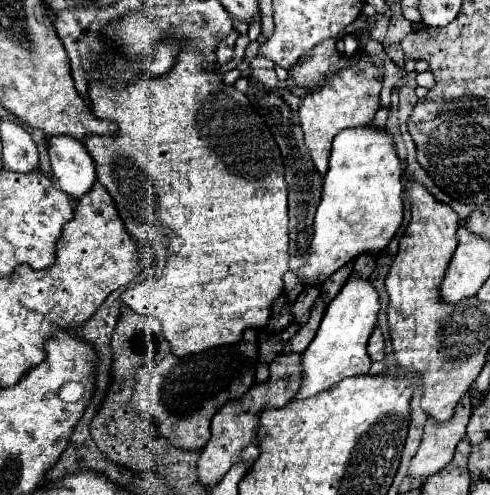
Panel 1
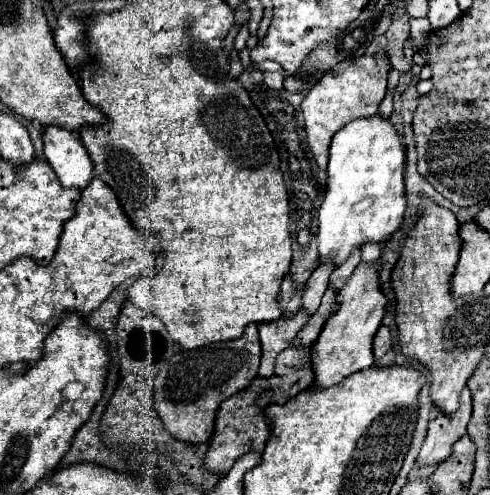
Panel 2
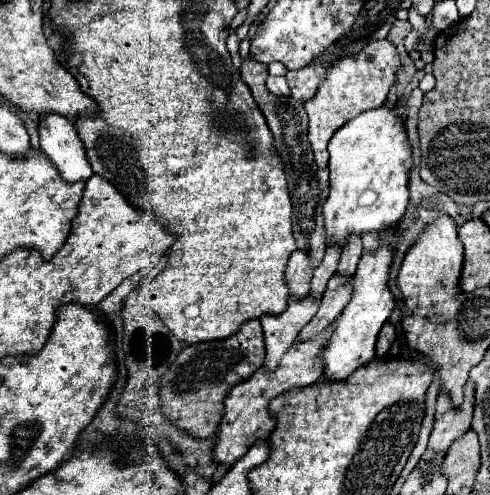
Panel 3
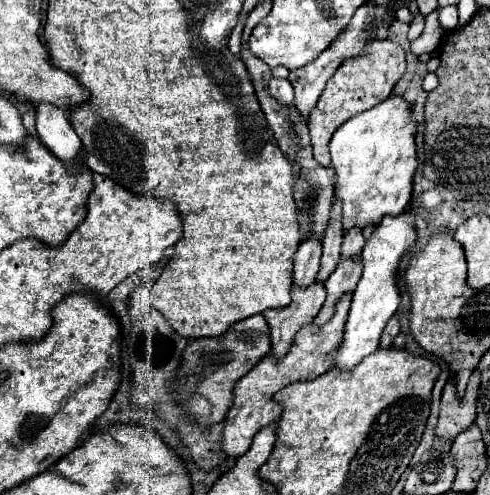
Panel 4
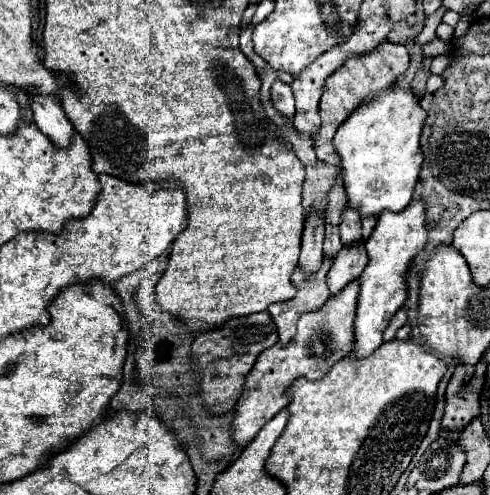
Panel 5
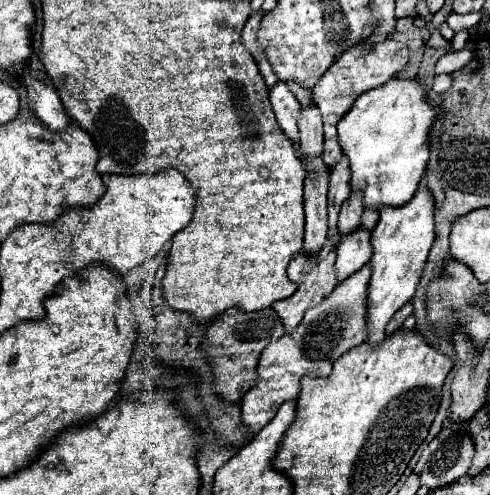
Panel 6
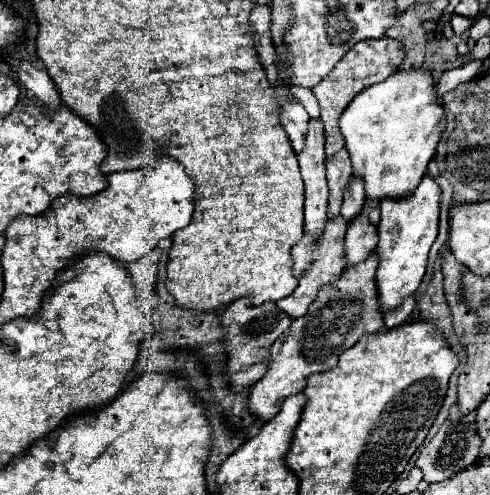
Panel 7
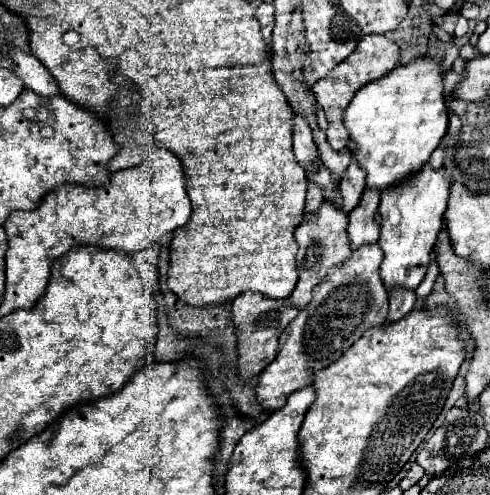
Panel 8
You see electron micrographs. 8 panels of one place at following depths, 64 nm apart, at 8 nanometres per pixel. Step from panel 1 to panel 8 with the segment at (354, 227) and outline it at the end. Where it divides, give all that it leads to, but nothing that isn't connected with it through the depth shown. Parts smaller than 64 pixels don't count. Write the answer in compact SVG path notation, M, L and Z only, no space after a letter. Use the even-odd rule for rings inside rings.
M416 58L360 88L344 112L344 126L356 144L354 158L366 172L366 186L388 190L420 172L438 148L448 128L448 108L442 96L440 62Z

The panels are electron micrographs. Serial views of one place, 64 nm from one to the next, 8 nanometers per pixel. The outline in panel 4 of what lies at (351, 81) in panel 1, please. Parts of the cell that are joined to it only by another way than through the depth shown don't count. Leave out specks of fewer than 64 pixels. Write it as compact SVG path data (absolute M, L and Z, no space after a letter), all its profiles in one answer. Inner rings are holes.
M388 39L373 40L360 56L348 58L344 60L344 64L338 66L334 76L328 80L318 104L310 112L310 120L308 120L310 138L314 146L314 158L322 166L330 166L328 142L332 134L352 116L384 102L404 72L406 72L406 52Z

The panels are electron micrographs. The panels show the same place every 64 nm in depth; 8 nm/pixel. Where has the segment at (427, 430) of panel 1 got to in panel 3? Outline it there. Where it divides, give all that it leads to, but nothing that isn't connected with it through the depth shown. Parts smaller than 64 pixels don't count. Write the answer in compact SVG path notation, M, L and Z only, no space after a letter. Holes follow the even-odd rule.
M466 382L464 386L464 402L460 408L454 408L446 396L438 396L436 402L436 418L434 428L428 440L428 452L446 454L450 444L470 430L474 410L474 384Z

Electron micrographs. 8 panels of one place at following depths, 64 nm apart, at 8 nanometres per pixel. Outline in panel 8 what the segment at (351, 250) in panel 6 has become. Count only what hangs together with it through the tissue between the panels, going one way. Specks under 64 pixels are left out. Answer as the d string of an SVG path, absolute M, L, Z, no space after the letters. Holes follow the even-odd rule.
M366 188L356 210L352 210L348 214L348 218L350 218L348 240L350 240L350 248L354 252L364 244L376 244L378 234L380 234L380 226L374 222L378 204L380 204L380 192Z

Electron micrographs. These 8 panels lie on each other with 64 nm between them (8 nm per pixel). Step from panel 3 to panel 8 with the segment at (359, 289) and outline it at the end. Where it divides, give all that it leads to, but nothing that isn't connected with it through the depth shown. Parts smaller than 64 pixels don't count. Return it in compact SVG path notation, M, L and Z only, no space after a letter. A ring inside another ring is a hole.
M428 164L418 174L414 174L410 180L406 180L404 184L384 190L382 200L380 200L382 224L380 224L380 242L378 244L384 252L384 260L380 266L380 278L386 286L386 290L396 288L396 286L416 290L420 286L420 282L424 280L424 274L426 274L426 268L430 262L430 252L433 251L442 228L442 214L448 204L448 194L450 194L450 176L444 170L432 170Z

